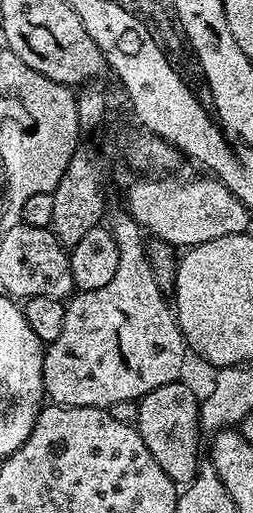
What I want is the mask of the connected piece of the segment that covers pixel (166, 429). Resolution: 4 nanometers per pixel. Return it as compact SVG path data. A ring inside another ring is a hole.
M179 380L172 384L164 384L160 388L152 388L144 397L137 399L138 420L136 428L148 444L148 452L152 452L152 460L168 472L175 486L185 488L198 474L200 459L204 454L204 431L200 417L200 398L194 395L190 386Z

